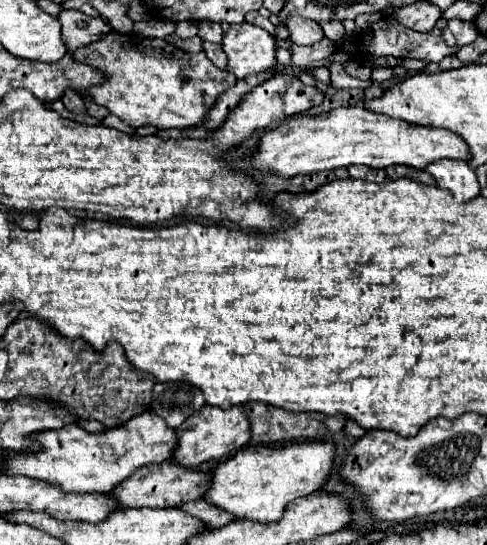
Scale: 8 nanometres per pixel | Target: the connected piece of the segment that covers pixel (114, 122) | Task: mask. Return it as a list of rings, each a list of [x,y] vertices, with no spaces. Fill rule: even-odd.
[[[109,114],[107,117],[105,117],[101,124],[129,134],[134,134],[136,130],[135,128],[123,123],[123,121],[121,121],[117,116],[112,114]]]

